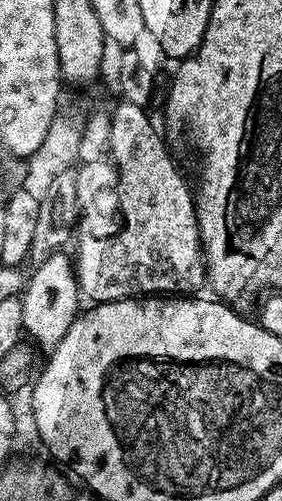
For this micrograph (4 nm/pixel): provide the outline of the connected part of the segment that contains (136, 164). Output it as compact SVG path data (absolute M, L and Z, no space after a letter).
M117 102L117 107L112 111L112 158L116 160L118 168L118 178L116 181L115 194L120 195L120 207L118 203L118 211L124 214L124 228L117 233L113 239L98 239L96 237L88 239L81 243L80 253L76 256L76 280L80 283L80 293L85 300L92 299L93 304L97 303L117 303L120 299L131 299L133 297L156 297L161 293L196 293L201 286L206 283L204 274L204 248L200 245L200 230L198 229L198 221L196 220L196 200L194 198L193 188L188 188L186 180L180 176L180 171L176 168L176 163L172 160L172 155L168 152L168 147L164 144L162 136L156 132L154 124L148 120L148 111L138 105L130 105L129 103Z

